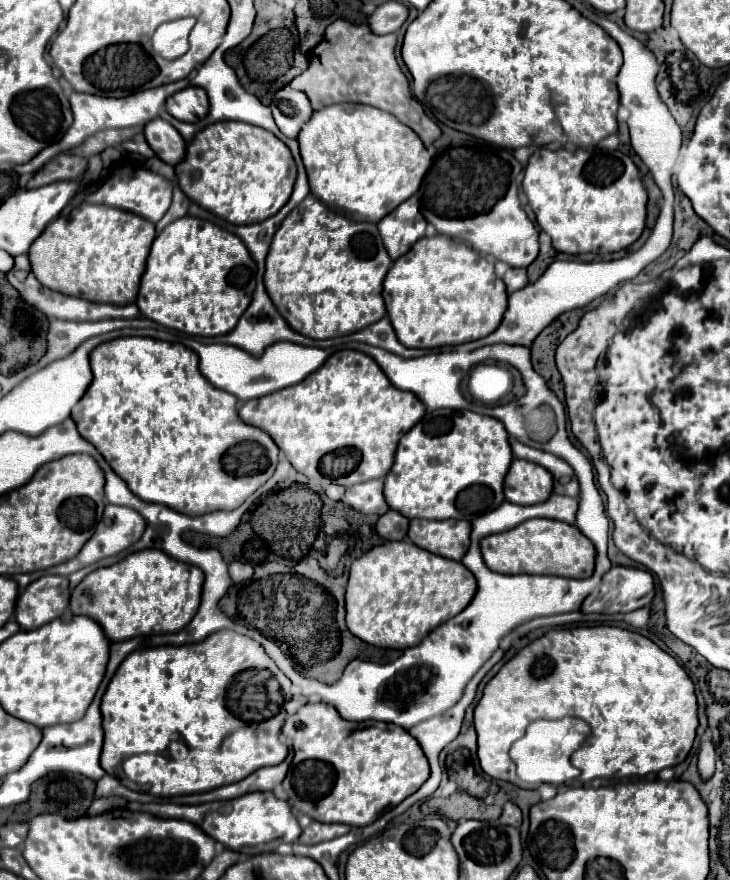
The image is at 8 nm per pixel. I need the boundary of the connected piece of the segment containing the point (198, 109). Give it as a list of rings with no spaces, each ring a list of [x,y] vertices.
[[[186,87],[166,101],[166,111],[178,121],[196,123],[208,113],[208,97],[200,87]]]

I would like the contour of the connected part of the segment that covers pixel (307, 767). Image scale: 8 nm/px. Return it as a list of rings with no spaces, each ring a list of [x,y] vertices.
[[[306,703],[300,711],[282,727],[282,733],[292,739],[294,761],[292,761],[292,785],[296,791],[296,809],[322,823],[346,823],[364,827],[376,821],[384,811],[398,805],[408,795],[416,793],[422,783],[430,777],[428,759],[420,743],[402,727],[394,723],[350,723],[340,717],[336,707],[326,703]]]

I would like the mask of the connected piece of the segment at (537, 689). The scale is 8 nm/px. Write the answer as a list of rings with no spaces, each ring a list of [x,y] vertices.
[[[608,625],[556,629],[548,631],[544,637],[536,639],[520,653],[516,653],[484,687],[484,693],[474,707],[478,759],[480,767],[490,777],[524,787],[526,783],[518,779],[516,765],[508,755],[512,743],[524,735],[528,723],[546,719],[546,715],[554,715],[552,719],[562,719],[564,715],[568,715],[584,719],[590,725],[589,738],[572,755],[572,764],[582,771],[582,781],[650,775],[658,773],[664,767],[674,767],[688,757],[698,727],[696,709],[698,705],[694,683],[690,681],[688,673],[672,655],[662,651],[648,637]]]

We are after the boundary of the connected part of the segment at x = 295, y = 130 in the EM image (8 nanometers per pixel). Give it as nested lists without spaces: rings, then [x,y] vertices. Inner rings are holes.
[[[290,87],[280,89],[272,99],[272,113],[278,129],[288,137],[298,137],[302,125],[312,117],[314,109],[302,91],[292,91]]]

